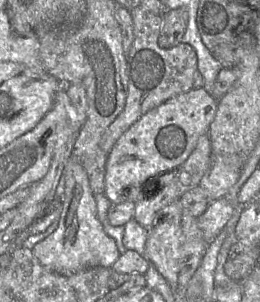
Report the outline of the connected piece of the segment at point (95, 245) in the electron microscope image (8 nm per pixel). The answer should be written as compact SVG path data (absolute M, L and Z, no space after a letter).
M70 157L65 162L63 176L65 188L58 227L32 248L34 256L46 269L65 276L93 266L112 267L121 254L115 240L105 233L97 217L96 201L85 169Z

